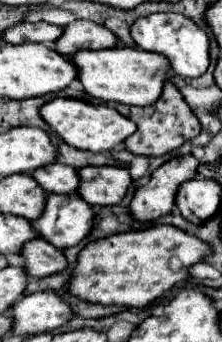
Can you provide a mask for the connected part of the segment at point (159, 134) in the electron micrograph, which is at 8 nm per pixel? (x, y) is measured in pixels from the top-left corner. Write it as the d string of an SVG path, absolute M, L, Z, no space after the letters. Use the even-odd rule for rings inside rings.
M167 80L163 86L163 94L161 98L151 104L151 106L127 106L127 104L113 104L113 108L117 112L121 112L123 116L127 116L129 120L133 120L139 130L135 134L131 134L123 144L131 154L137 156L165 156L171 150L177 150L183 142L195 138L201 130L199 120L193 116L191 108L187 106L187 102L183 100L181 92Z

